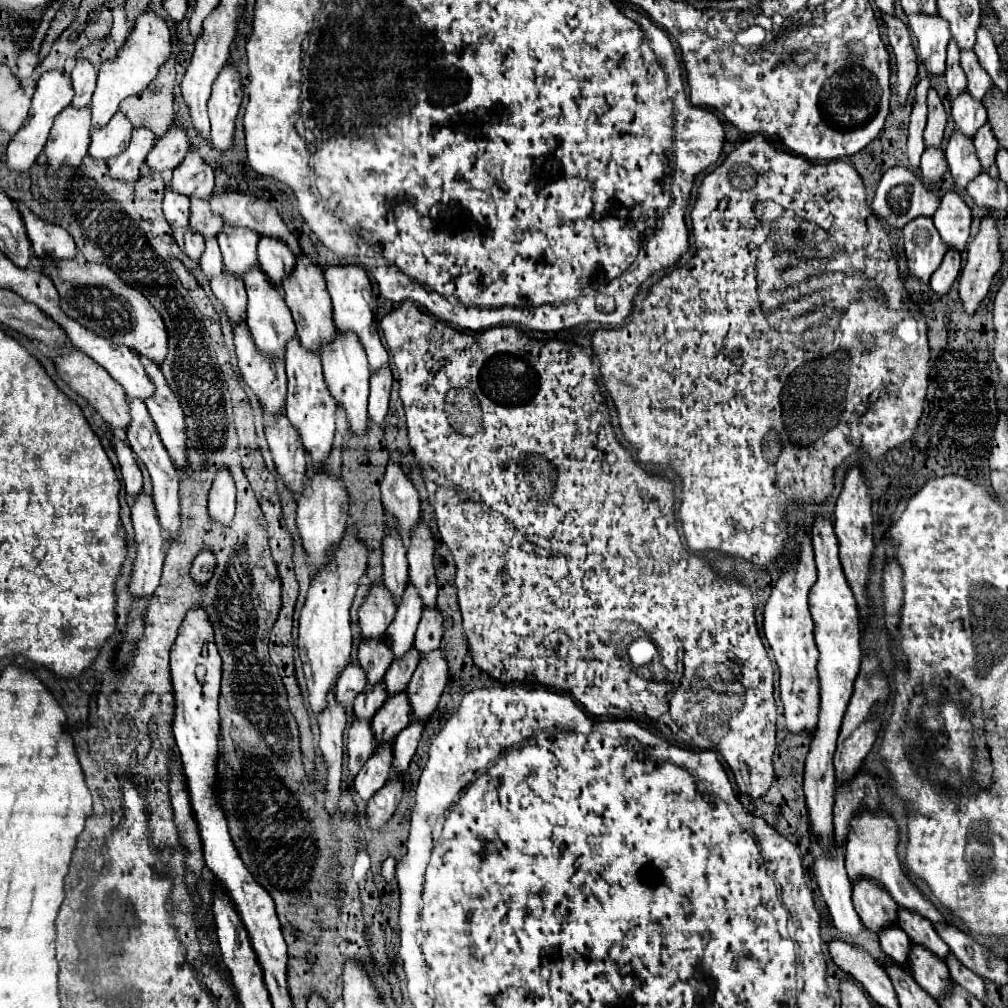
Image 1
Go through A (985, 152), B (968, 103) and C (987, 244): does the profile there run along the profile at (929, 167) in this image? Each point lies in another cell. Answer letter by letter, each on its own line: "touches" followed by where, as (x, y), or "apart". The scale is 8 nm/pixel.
A: apart
B: apart
C: apart

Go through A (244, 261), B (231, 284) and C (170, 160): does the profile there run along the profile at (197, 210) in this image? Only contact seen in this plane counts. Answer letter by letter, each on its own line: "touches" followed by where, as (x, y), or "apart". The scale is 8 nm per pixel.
A: touches (219, 231)
B: apart
C: apart

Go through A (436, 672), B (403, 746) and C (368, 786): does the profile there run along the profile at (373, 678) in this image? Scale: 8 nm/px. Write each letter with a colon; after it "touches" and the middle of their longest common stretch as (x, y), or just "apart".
A: apart
B: apart
C: apart

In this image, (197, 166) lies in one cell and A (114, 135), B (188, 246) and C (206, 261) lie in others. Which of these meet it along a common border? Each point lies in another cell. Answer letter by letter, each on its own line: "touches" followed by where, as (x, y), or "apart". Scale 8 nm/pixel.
A: apart
B: apart
C: apart

